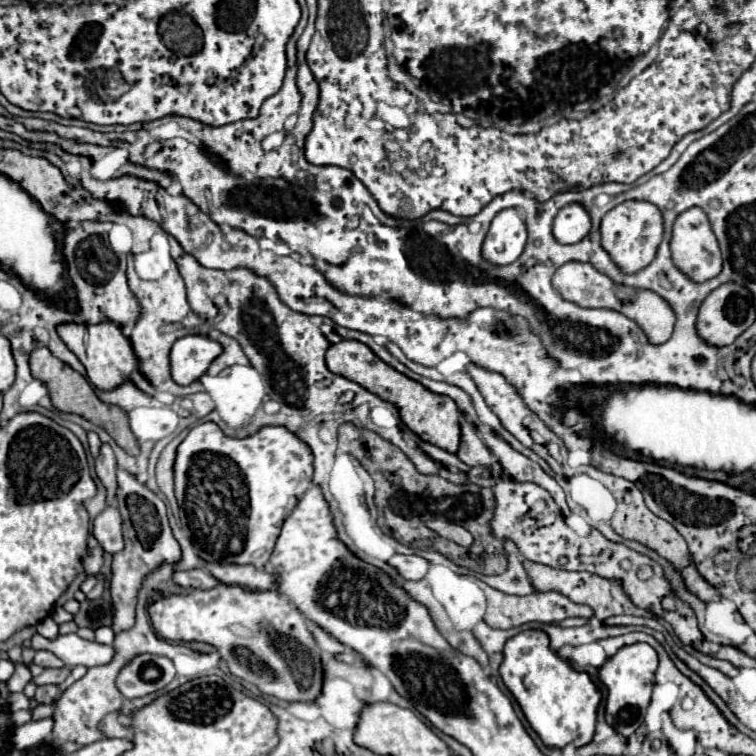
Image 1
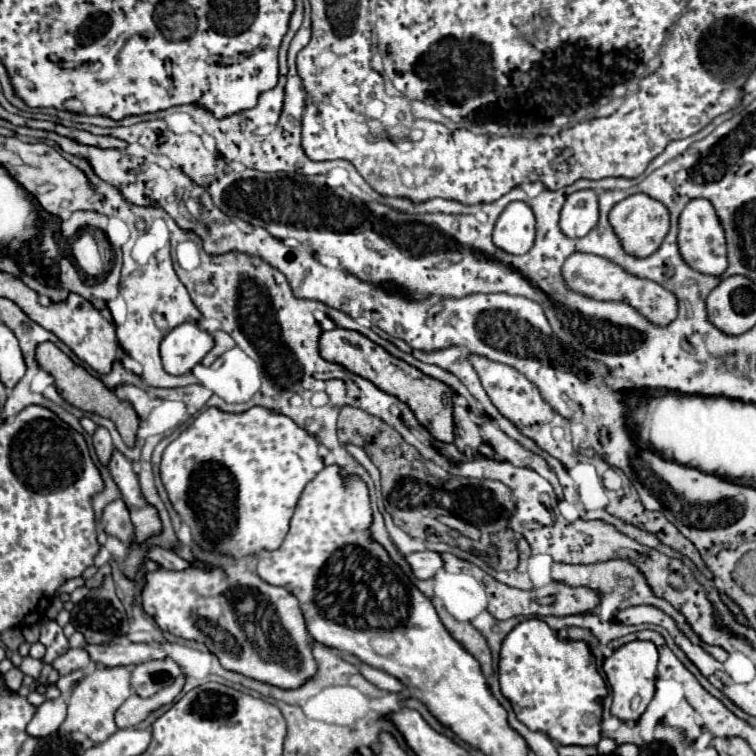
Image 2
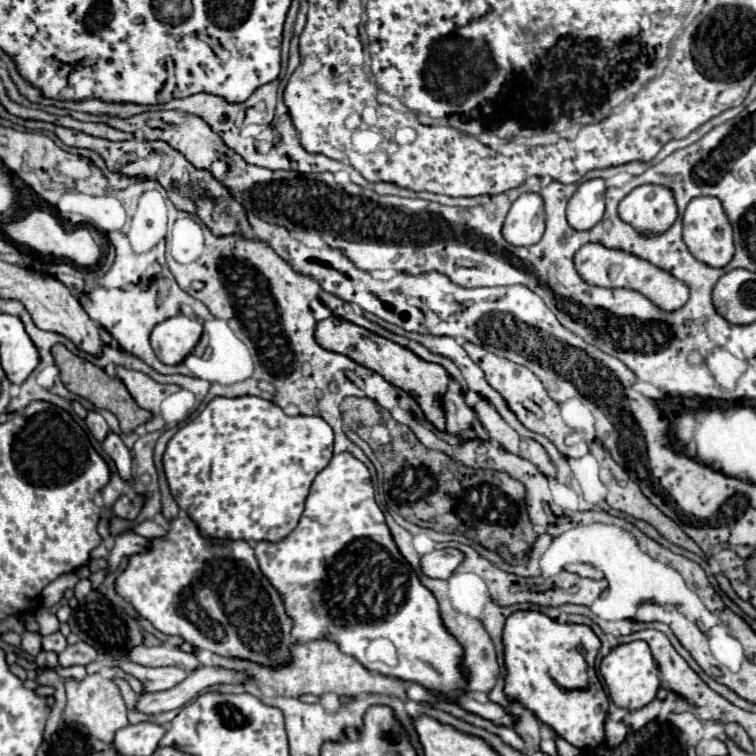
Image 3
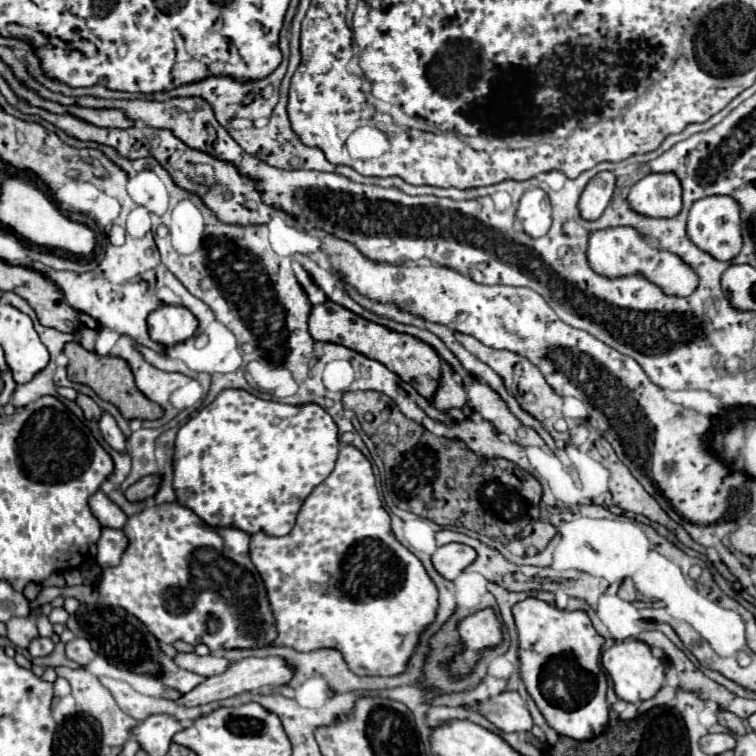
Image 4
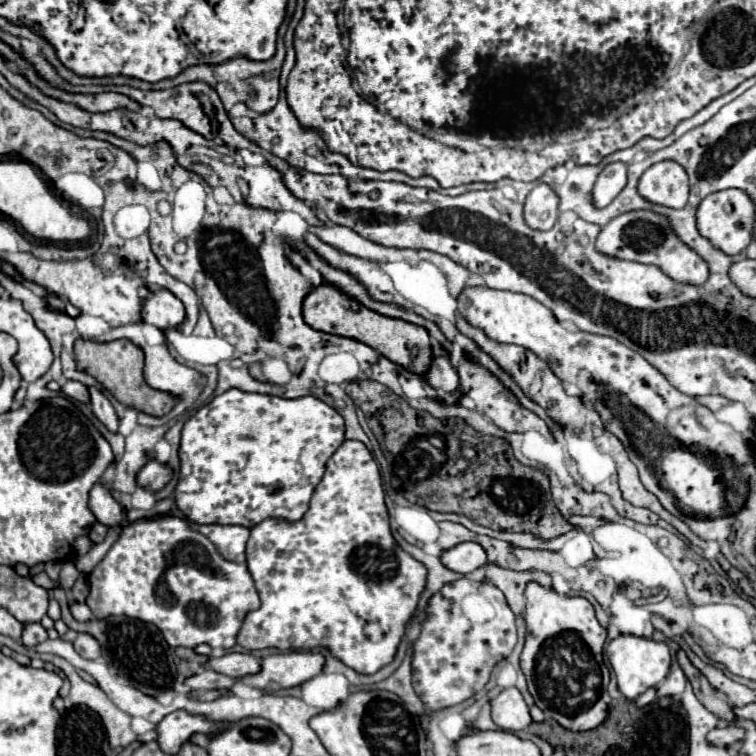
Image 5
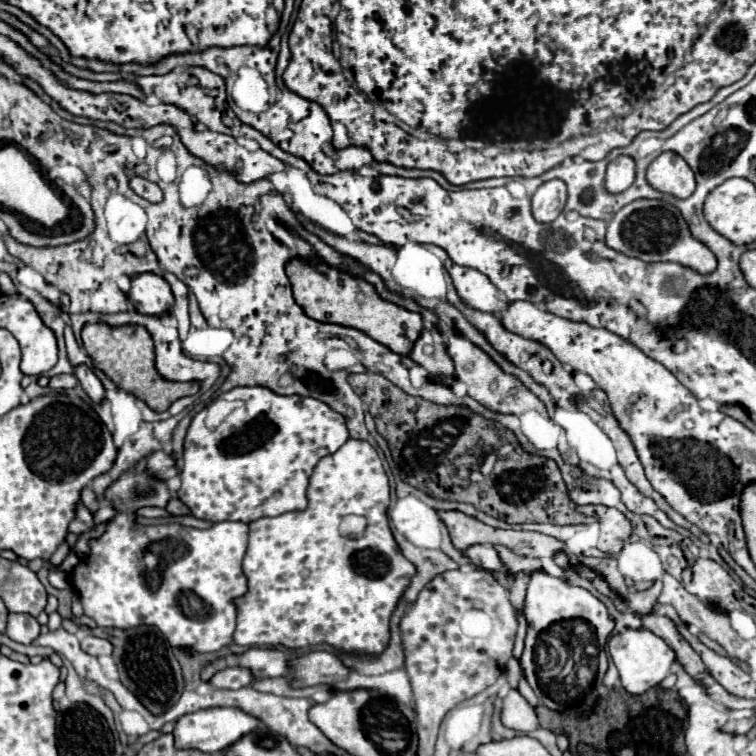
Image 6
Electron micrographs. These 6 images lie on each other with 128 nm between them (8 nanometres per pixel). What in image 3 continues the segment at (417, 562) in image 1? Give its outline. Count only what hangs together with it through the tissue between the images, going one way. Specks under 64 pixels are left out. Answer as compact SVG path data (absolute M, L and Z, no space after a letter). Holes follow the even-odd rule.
M442 548L442 550L434 550L426 556L422 556L422 570L430 578L448 580L452 576L452 572L460 566L462 560L464 560L464 554L460 550Z

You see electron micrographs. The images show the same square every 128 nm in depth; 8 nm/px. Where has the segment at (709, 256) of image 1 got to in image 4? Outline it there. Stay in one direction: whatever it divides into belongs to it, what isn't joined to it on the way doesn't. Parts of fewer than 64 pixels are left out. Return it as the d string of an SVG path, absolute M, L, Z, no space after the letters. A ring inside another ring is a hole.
M706 196L696 200L688 214L688 238L716 260L734 260L742 248L740 204L730 196Z

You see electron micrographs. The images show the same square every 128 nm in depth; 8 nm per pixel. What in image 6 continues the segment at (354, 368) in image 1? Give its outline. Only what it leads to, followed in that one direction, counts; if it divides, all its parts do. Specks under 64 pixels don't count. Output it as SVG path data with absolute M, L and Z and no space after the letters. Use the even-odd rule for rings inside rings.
M290 258L286 264L286 276L292 284L294 300L310 318L358 328L396 354L410 354L412 344L422 332L422 318L418 312L410 312L402 306L382 300L374 286L368 284L364 278L332 268L320 258L314 258L312 264L304 258Z

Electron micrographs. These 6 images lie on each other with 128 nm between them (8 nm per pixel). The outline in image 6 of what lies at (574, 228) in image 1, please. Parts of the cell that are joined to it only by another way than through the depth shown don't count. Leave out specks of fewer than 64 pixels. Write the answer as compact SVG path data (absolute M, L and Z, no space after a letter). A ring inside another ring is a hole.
M618 156L608 164L606 190L612 194L624 192L636 178L636 164L632 156Z

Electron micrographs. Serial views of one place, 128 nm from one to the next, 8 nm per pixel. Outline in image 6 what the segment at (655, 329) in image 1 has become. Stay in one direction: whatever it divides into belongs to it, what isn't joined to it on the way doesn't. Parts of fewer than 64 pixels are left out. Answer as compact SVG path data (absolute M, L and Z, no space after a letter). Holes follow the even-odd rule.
M634 200L618 210L608 224L606 244L644 262L676 262L700 274L710 274L716 270L714 252L690 234L690 228L680 216L680 210L664 200Z

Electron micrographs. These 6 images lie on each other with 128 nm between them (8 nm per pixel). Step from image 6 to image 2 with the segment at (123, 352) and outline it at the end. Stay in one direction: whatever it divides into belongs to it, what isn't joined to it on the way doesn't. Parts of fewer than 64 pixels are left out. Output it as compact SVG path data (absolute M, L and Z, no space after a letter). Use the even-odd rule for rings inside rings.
M52 342L40 344L40 346L38 346L38 352L36 352L36 358L38 358L38 364L40 364L46 372L50 372L50 374L54 376L56 388L60 390L60 394L62 394L72 406L76 406L76 408L80 408L80 410L86 410L86 412L96 412L96 414L100 414L100 416L110 418L110 420L116 424L116 428L118 428L122 440L124 440L128 446L134 444L134 440L136 440L136 430L138 430L138 426L140 426L140 418L138 418L138 414L136 414L136 410L132 408L130 402L120 400L110 388L104 386L102 380L94 378L84 366L74 364L60 348L58 348L56 344L52 344Z

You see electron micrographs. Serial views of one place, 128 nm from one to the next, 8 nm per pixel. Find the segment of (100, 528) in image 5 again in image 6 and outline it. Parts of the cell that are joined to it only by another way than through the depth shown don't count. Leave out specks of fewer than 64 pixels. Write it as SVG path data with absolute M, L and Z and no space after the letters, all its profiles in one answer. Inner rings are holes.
M78 502L78 504L76 504L76 518L70 522L68 532L80 534L80 532L86 532L86 530L90 530L90 528L94 528L92 514L90 514L90 510L88 510L84 504Z

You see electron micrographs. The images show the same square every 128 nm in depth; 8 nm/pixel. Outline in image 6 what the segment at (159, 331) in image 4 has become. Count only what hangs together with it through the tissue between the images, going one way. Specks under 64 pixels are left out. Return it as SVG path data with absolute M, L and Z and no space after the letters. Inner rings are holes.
M142 272L130 278L130 302L142 314L160 316L168 312L168 308L174 304L174 296L162 276Z

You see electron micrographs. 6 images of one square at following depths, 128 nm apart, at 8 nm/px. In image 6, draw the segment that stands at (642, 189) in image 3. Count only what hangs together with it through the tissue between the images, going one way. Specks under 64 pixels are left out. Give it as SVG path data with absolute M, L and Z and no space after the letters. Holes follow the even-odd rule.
M676 152L658 154L648 166L646 178L656 190L668 192L676 198L688 198L696 188L694 172Z

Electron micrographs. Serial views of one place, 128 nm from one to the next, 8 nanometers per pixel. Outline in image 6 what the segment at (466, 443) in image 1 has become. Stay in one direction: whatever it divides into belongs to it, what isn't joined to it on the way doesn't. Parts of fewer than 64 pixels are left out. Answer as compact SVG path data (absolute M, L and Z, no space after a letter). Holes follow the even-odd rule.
M422 330L420 338L414 342L414 348L410 352L410 358L418 364L422 364L426 370L430 370L432 376L442 376L454 374L454 366L452 366L452 358L446 352L446 346L442 342L438 342L436 334L440 334L438 330Z

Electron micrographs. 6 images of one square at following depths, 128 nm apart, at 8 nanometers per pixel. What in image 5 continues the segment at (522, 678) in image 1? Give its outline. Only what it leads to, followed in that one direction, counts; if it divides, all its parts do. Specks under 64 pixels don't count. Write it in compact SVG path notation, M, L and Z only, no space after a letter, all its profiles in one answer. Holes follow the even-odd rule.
M530 582L526 588L524 610L528 634L520 656L520 668L538 708L572 732L600 726L608 716L608 668L604 666L602 646L606 628L600 626L594 606L582 596L562 596L552 588Z

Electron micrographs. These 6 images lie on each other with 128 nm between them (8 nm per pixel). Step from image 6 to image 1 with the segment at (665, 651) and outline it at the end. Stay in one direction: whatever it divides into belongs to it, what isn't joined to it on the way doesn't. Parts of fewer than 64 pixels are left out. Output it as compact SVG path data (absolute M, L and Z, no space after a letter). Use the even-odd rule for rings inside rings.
M630 644L622 646L612 658L604 662L600 668L600 680L608 690L606 700L606 722L622 736L630 736L644 720L650 694L654 686L654 672L658 668L656 650L650 644Z

